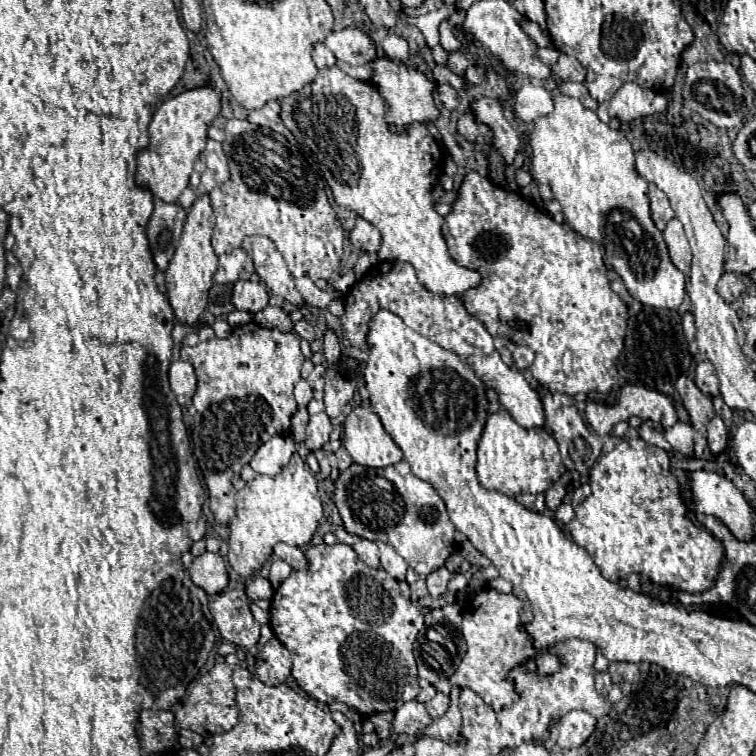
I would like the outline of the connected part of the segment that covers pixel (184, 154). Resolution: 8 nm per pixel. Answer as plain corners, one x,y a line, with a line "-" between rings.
209,85
195,87
195,89
189,89
189,91
183,91
177,97
165,99
157,107
157,111
153,113
153,119
149,123
149,139
151,139
151,143
149,143
147,149
140,151
139,155
137,155
137,183
147,187
147,189
151,189
151,193
155,197
159,197
161,201
175,203
177,197
181,195
181,191
189,185
189,175
193,171
195,157
199,157
203,153
205,141
207,141
207,129
209,129
211,121
219,115
219,111
221,111
221,93
215,91

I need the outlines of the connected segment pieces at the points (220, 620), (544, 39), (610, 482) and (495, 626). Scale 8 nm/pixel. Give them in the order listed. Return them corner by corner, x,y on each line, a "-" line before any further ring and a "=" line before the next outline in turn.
243,589
223,591
209,601
209,611
219,633
237,647
255,647
259,639
259,623
249,609
249,597
=
525,19
525,21
523,21
523,29
527,31
527,35
529,35
539,47
553,47
553,43
549,41
549,35
545,35
545,33
539,29
537,23
=
623,439
591,469
591,495
575,507
575,517
565,525
565,531
579,547
591,553
599,571
611,581
619,581
627,573
639,573
661,585
701,593
715,583
725,567
725,549
705,527
687,517
677,479
669,473
669,467
671,461
663,449
647,445
643,439
=
495,589
479,591
475,597
475,611
467,619
469,621
463,621
463,627
461,627
463,639
467,643
467,653
461,665
457,667
455,675
435,683
435,689
443,695
449,695
453,687
471,689
495,711
501,711
505,707
511,707
519,699
519,693
515,691
515,683
507,679
507,673
511,669
527,661
535,661
539,675
553,675
561,671
563,663
559,655
537,649
533,645
533,637
525,629
533,621
533,613
529,611
529,603
515,597
513,593
503,595

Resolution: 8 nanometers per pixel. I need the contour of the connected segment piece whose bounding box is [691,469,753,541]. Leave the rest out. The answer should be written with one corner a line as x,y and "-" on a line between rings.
699,469
699,471
691,473
691,489
693,489
693,495
695,495
695,511
721,519
737,539
747,539
749,541
753,537
749,501
727,477

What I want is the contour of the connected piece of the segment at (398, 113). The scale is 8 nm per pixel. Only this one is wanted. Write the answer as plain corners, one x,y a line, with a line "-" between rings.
375,57
373,61
369,61
373,75
371,75
371,83
379,89
379,95
385,101
385,123
389,127
391,133
405,133
409,129
409,125
413,123
435,123
439,117
439,109
435,105
435,91
437,91
437,83
431,81
425,73
421,73
415,67
397,63
389,57

